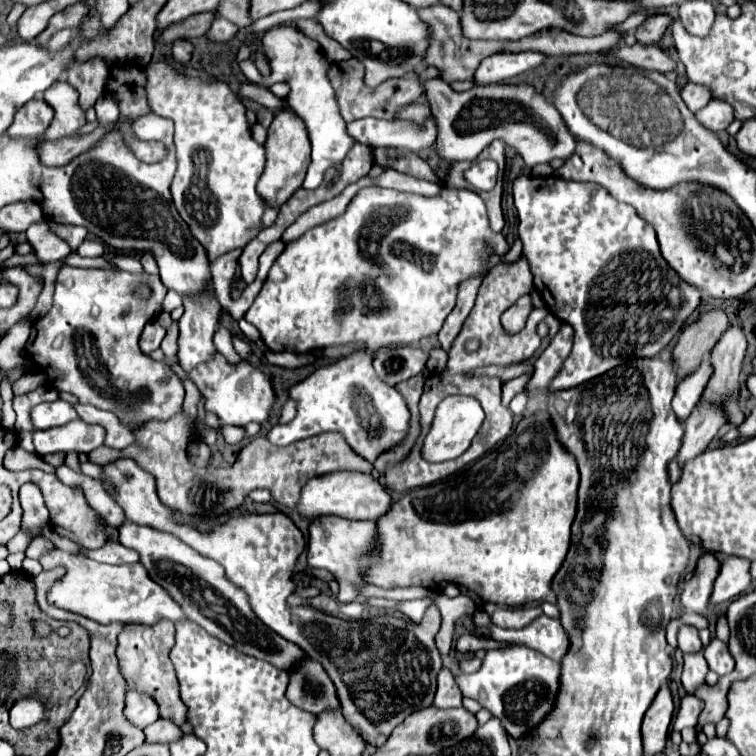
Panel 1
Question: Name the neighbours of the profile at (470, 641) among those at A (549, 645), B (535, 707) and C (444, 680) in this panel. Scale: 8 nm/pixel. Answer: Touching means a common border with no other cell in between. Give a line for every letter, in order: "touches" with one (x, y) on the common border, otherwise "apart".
A: touches (502, 640)
B: touches (501, 649)
C: apart

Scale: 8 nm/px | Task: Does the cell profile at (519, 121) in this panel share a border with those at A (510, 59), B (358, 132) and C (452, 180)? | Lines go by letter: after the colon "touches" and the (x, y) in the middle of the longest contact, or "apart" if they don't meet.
A: touches (487, 84)
B: touches (435, 129)
C: touches (461, 161)

